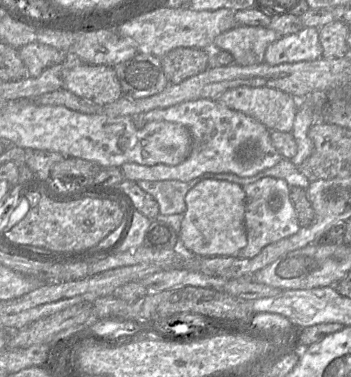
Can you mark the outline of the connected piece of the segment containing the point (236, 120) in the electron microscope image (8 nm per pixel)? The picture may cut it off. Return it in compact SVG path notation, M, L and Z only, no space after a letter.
M198 99L182 102L167 108L156 108L134 115L137 128L150 121L169 121L185 126L192 136L192 150L178 165L124 163L120 169L127 180L160 181L179 180L189 182L204 173L233 173L250 177L276 165L283 157L274 147L271 131L258 120L234 110L218 99Z

